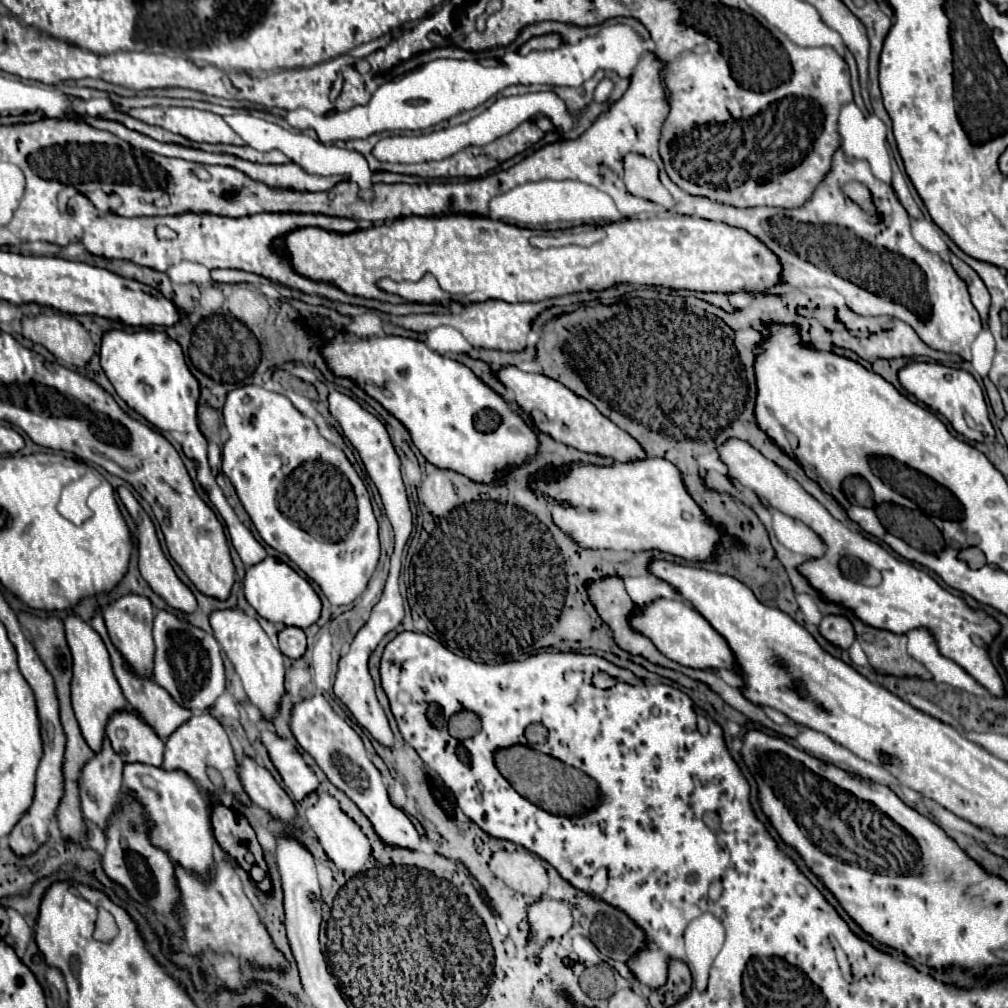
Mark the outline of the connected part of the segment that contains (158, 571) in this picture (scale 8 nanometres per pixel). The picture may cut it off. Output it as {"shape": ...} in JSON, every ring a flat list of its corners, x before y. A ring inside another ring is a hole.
{"shape":[[118,487,118,495,120,495,122,503,126,505,126,509,130,511,130,515,134,517,134,523,138,525,138,565,140,565,142,577,144,577,146,583,152,587,152,591,154,591,156,595,160,595,170,607,174,607,174,609,178,609,178,611,184,611,184,613,194,613,194,611,198,609,196,597,194,597,192,591,176,577,174,567,168,563,166,555,162,553,162,547,160,547,158,537,156,537,154,523,150,521,148,513,142,509,142,505,134,499,134,495,132,495,126,487]]}

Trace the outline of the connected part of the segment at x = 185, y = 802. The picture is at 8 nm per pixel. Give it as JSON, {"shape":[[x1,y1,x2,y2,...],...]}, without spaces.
{"shape":[[128,763,124,765,124,789,134,793,134,799,146,813,146,833,150,843,168,853,172,863,182,865,184,869,194,869,194,873,206,873,206,869,214,865,214,837,206,799,202,797,204,791,184,771,164,771,162,767]]}

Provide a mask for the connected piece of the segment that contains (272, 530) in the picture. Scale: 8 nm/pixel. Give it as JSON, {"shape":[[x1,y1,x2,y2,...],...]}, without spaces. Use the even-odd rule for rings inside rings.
{"shape":[[254,383,242,385,228,393,222,413,230,433,222,449,222,471,232,481,260,537,318,583,332,605,350,605,368,587,380,559,378,523,360,475,344,451,326,441,314,421,304,417,286,395],[288,519,296,519,298,527],[308,533,328,543,320,543]]}

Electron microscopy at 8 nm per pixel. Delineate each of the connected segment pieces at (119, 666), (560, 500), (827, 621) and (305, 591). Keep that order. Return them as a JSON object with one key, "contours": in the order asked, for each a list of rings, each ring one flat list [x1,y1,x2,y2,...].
{"contours":[[[96,615,90,625,92,625,92,629,102,637,102,641,104,641,108,653,110,653,110,661,112,661,114,675,116,675,120,687,122,687,122,693,124,693,128,705,130,705,130,707,134,709,134,713,138,713,138,717,142,717,142,721,146,721,146,725,150,725,162,739,170,737,170,733,174,733,174,729,178,729,178,725,182,725,182,721,188,721,188,719,192,717,192,711,188,711,188,709,180,707,178,703,174,703,174,699,172,699,156,681,152,681,152,679,140,679,140,677,136,677,132,671,126,669,126,665,124,665,120,653,116,651,116,647,112,645,112,641,110,641,110,637,108,637,108,633,106,633,102,615]],[[642,459,612,467,574,463,562,481,538,481,534,489,550,505,554,523,582,547,634,553,658,549,686,561,710,561,710,553,718,545,718,525,706,521,706,513,686,493,680,469,666,459]],[[826,615,820,623,820,633,834,645,842,649,850,649,854,643,854,627,844,615]],[[266,557,264,561,248,567,244,577,244,593,246,601,256,609,256,613,278,627,308,629,320,617,320,597,316,595,312,585,292,567,274,557]]]}

